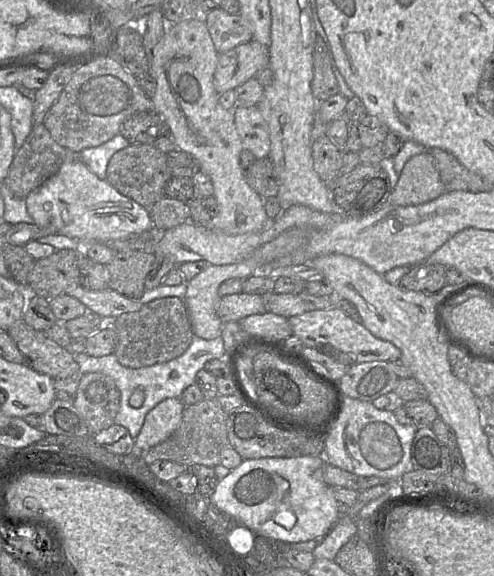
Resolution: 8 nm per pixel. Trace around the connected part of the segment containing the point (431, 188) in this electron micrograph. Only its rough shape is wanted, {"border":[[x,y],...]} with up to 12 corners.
{"border":[[429,151],[404,165],[389,202],[420,205],[445,191]]}

